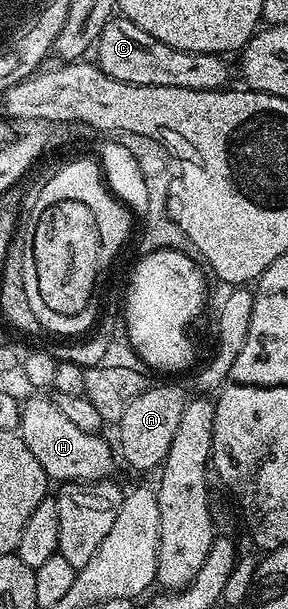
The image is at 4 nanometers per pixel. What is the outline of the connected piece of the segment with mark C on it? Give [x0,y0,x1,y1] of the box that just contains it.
[96,18,230,92]

